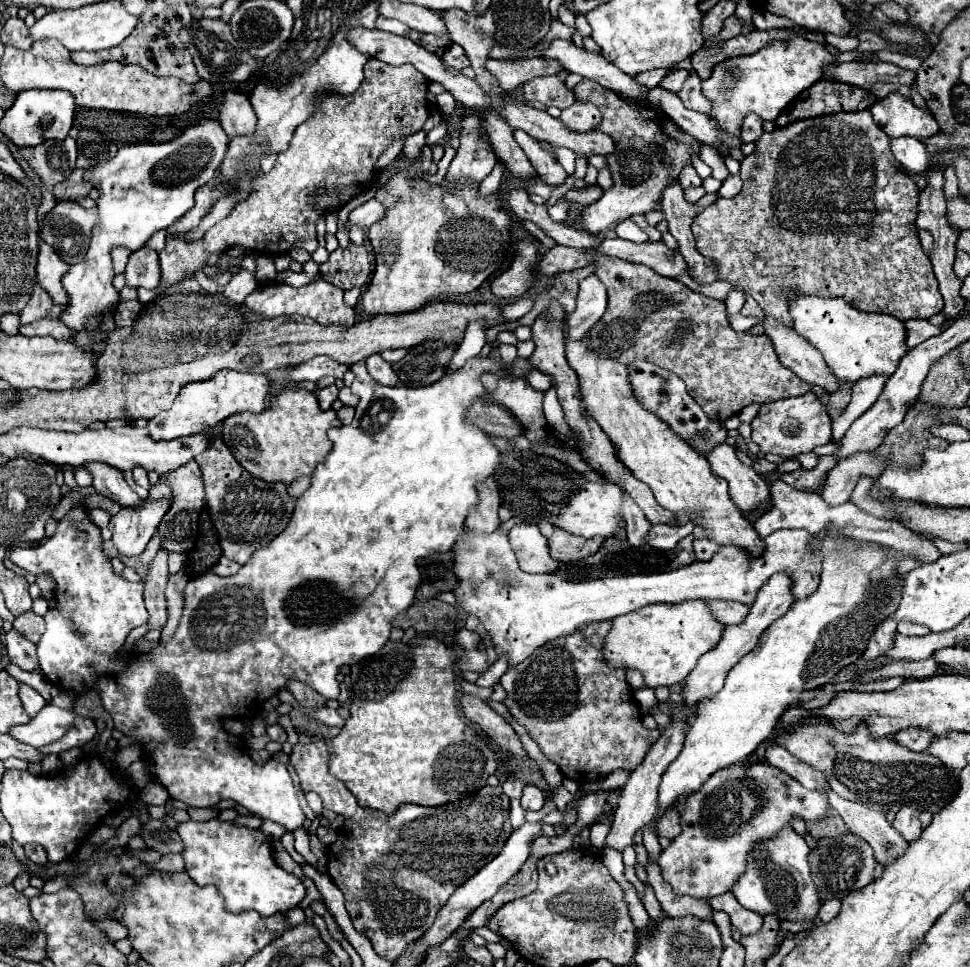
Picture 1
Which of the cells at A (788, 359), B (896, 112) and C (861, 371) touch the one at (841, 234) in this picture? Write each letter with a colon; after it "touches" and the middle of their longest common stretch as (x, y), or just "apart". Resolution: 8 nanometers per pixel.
A: touches (778, 320)
B: touches (878, 124)
C: touches (846, 303)

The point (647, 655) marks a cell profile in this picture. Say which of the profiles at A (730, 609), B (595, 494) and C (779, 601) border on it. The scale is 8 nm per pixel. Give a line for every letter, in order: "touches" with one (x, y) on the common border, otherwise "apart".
A: touches (713, 615)
B: apart
C: touches (702, 655)

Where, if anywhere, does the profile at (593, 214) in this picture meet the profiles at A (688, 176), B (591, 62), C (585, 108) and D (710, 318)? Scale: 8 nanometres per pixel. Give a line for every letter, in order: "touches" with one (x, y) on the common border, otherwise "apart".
A: touches (682, 170)
B: touches (601, 85)
C: touches (596, 107)
D: touches (583, 229)

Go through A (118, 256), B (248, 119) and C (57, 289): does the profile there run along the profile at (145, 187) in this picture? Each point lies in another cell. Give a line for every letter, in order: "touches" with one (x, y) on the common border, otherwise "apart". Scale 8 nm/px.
A: touches (111, 255)
B: touches (222, 128)
C: touches (64, 288)

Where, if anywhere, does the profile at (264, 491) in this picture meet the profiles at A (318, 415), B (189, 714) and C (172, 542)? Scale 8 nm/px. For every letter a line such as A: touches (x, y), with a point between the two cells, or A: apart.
A: touches (246, 469)
B: touches (274, 536)
C: touches (202, 480)

